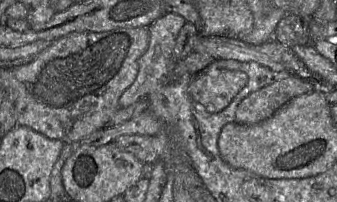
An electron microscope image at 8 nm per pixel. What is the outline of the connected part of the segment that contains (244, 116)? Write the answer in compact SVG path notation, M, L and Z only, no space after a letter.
M289 75L246 96L236 109L235 122L247 125L260 123L292 98L311 93L316 88L319 87L311 80Z

